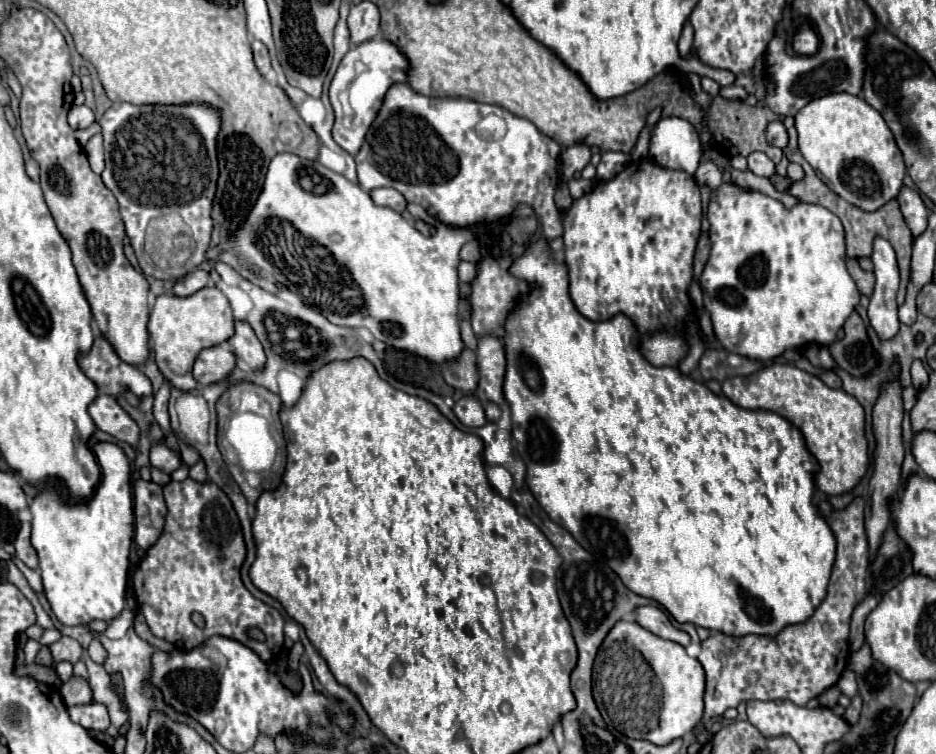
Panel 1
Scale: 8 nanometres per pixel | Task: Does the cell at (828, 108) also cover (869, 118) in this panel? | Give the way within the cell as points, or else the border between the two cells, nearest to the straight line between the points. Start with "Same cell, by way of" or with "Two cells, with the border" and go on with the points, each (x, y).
Same cell, by way of (869, 119)

